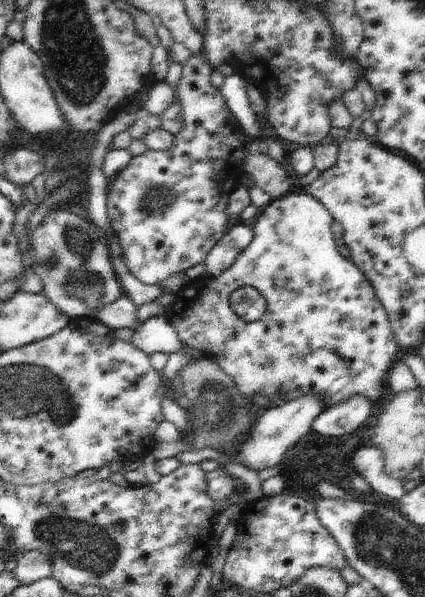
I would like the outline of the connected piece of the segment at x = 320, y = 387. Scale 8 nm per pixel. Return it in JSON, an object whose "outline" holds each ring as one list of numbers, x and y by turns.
{"outline":[[288,193,286,197,270,203,262,211,256,225,252,227,254,239,250,241,250,245,236,257,236,261,224,273,220,273,218,277,206,277,204,275,200,279,190,281,178,293,174,293,176,299,174,299,172,307,164,315,168,317,168,323,174,327,176,335,180,337,180,343,184,343,186,347,190,347,194,351,200,351,198,357,212,359,214,363,218,363,218,367,236,383,236,389,238,389,240,395,252,399,254,393,264,393,272,401,274,409,290,403,290,401,294,401,298,397,310,395,310,393,316,395,318,399,322,399,324,407,334,407,334,405,342,403,344,399,348,399,352,395,364,395,366,399,372,401,372,405,380,397,382,383,386,381,386,375,392,369,394,359,396,359,394,353,398,351,398,341,394,339,392,327,388,323,388,315,386,315,380,299,376,297,372,285,364,277,364,273,352,261,346,261,344,257,338,255,334,239,332,239,332,231,330,231,332,221,334,219,332,219,330,211,320,201,316,201,312,195]]}

